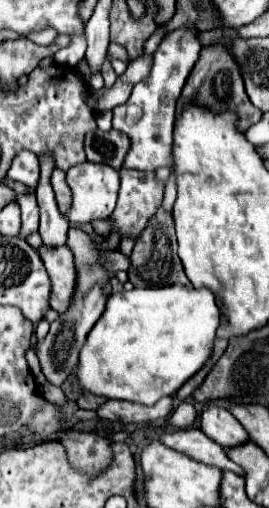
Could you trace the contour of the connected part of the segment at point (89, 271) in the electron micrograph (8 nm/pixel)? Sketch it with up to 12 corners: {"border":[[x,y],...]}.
{"border":[[72,228],[78,270],[72,306],[34,346],[46,380],[74,372],[88,332],[102,316],[110,276],[102,250]]}

